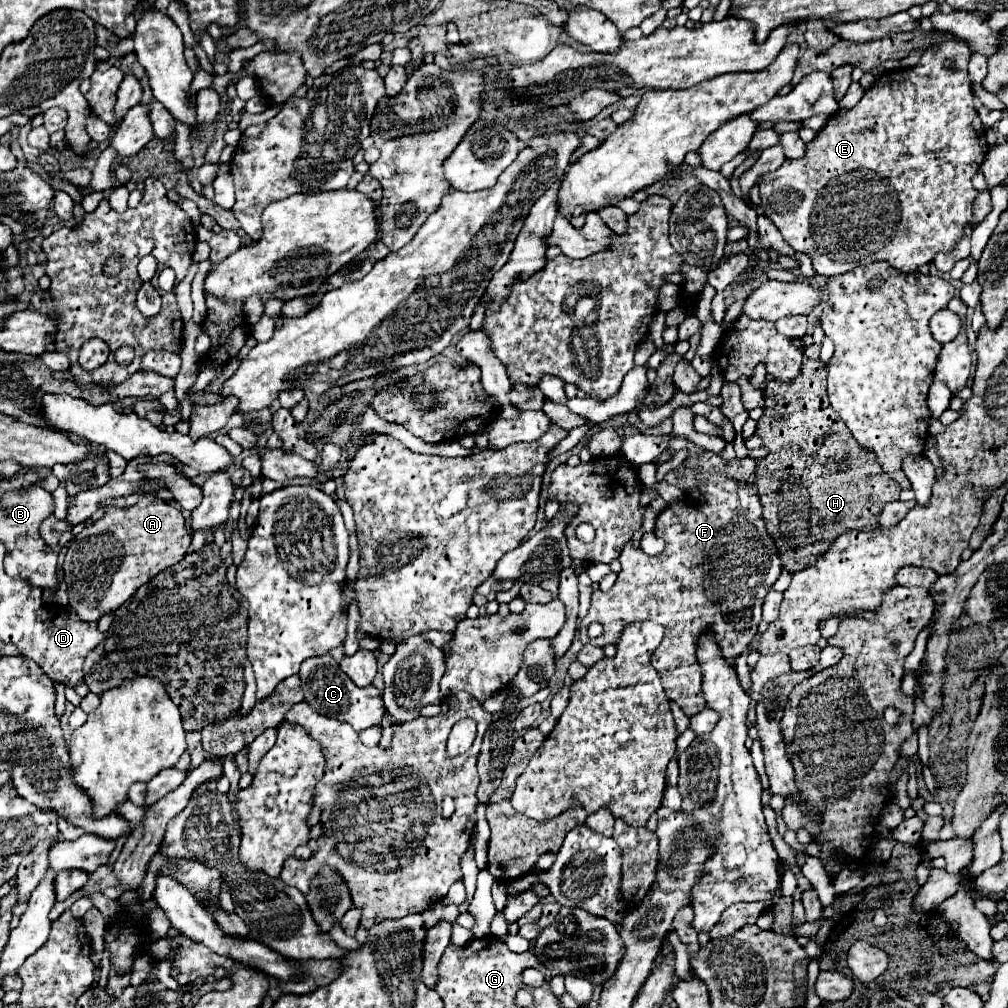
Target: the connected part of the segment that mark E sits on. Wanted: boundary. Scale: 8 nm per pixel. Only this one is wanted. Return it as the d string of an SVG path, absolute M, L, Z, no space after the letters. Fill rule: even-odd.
M945 34L943 50L931 50L931 54L923 54L915 68L881 74L877 78L875 86L863 94L861 102L855 108L839 110L837 114L833 114L829 118L827 126L817 134L817 138L811 144L807 144L807 154L801 160L785 160L779 170L763 176L763 182L759 184L759 188L761 188L765 216L779 228L785 242L793 250L811 256L811 262L813 262L813 268L817 274L831 278L831 276L845 274L857 266L867 266L871 262L881 262L881 260L889 262L899 272L915 272L923 264L929 264L935 254L951 252L965 236L965 226L971 226L971 228L977 226L977 218L973 216L973 202L979 192L971 186L971 178L979 172L979 168L985 160L985 154L989 150L989 144L985 140L985 126L981 124L981 118L977 116L977 112L973 108L973 90L971 90L971 82L967 78L969 58L971 58L969 46L965 42L955 40L951 34ZM949 58L955 60L955 64L953 64L953 68L947 70L943 64Z

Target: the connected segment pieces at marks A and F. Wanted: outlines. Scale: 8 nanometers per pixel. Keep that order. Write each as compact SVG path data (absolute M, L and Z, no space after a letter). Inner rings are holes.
M145 494L139 504L129 510L107 508L101 520L83 528L67 546L65 584L69 588L69 606L83 620L97 622L129 600L139 586L177 564L189 544L191 536L185 528L185 518L171 502Z
M715 474L701 480L697 488L701 500L683 500L681 504L669 504L657 516L655 536L665 540L663 554L649 556L631 540L627 542L627 546L623 546L623 552L619 556L621 572L615 586L609 592L593 592L589 614L581 620L579 630L583 644L595 644L603 648L607 644L615 646L627 624L657 620L665 628L665 638L653 652L651 664L661 676L667 698L677 702L679 706L705 706L701 686L702 670L697 660L697 644L701 632L705 634L707 630L713 630L715 642L719 644L723 658L727 658L729 666L735 666L735 658L739 658L745 652L745 648L757 634L763 598L767 596L767 592L771 590L771 586L775 584L783 570L783 562L775 546L775 540L769 536L765 528L761 498L753 484L737 482L731 476ZM593 622L599 622L603 626L603 634L597 638L587 636L587 628Z

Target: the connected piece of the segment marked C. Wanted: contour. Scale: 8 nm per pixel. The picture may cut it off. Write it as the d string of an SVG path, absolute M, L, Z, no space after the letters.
M315 656L303 662L299 676L303 678L303 694L305 702L319 714L335 718L339 722L351 724L357 732L371 728L371 726L381 726L381 720L385 716L385 706L381 692L375 686L367 688L357 688L347 674L339 668L339 664L331 656Z

